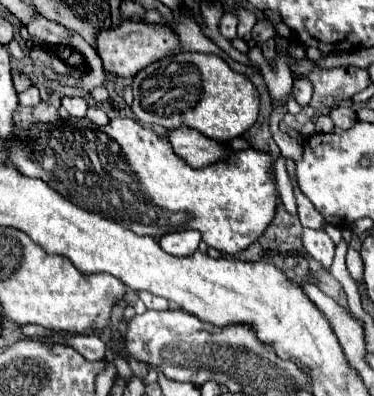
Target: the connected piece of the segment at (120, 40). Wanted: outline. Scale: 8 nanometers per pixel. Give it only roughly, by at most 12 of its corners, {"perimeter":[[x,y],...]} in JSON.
{"perimeter":[[121,22],[97,34],[103,68],[135,76],[179,46],[169,26]]}

